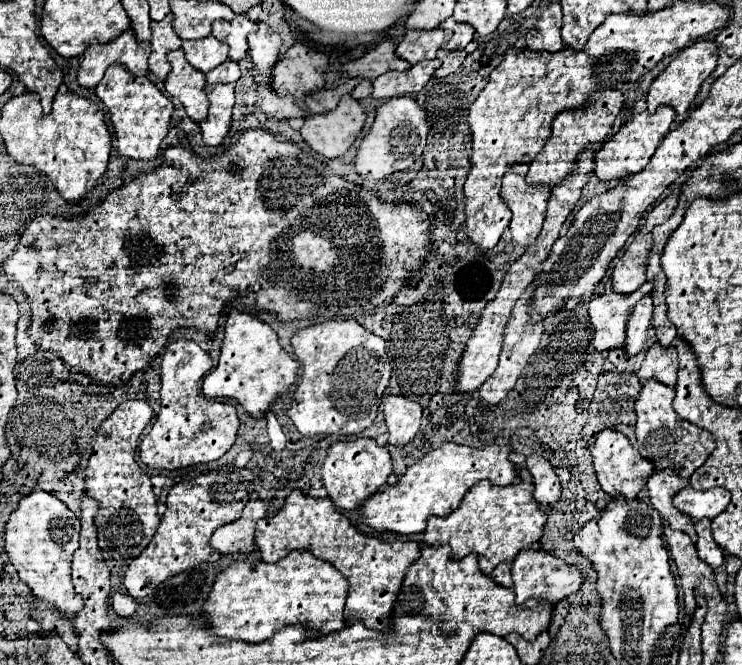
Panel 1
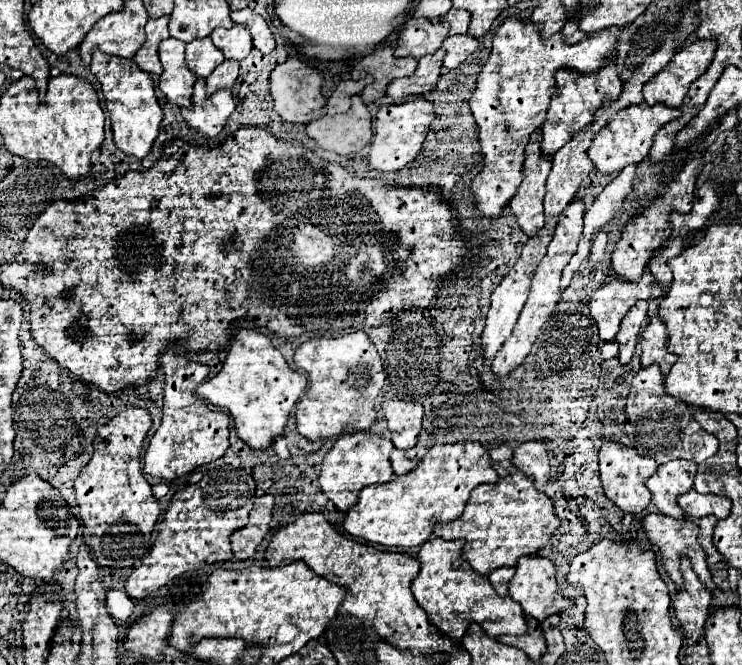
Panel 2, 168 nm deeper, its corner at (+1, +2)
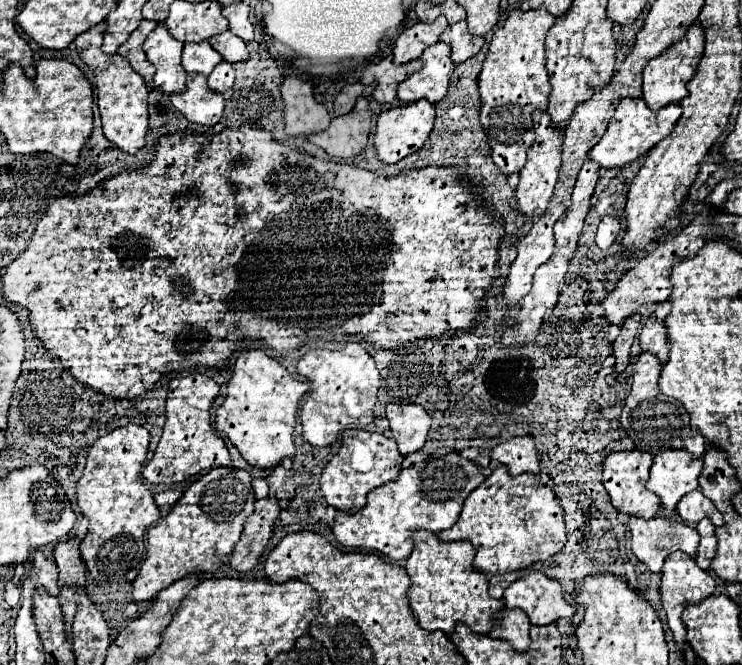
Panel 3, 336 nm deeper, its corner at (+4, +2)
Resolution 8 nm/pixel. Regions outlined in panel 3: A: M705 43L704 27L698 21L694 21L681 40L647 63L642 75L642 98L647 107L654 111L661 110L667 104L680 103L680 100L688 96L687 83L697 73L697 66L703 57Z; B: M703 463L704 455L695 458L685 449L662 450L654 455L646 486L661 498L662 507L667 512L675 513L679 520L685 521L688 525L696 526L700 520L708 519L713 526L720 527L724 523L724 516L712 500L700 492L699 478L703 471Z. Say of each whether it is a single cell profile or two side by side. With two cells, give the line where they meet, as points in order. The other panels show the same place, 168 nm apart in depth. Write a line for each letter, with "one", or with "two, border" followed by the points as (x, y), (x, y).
A: one
B: two, border (699, 489), (689, 491), (676, 504), (675, 512)

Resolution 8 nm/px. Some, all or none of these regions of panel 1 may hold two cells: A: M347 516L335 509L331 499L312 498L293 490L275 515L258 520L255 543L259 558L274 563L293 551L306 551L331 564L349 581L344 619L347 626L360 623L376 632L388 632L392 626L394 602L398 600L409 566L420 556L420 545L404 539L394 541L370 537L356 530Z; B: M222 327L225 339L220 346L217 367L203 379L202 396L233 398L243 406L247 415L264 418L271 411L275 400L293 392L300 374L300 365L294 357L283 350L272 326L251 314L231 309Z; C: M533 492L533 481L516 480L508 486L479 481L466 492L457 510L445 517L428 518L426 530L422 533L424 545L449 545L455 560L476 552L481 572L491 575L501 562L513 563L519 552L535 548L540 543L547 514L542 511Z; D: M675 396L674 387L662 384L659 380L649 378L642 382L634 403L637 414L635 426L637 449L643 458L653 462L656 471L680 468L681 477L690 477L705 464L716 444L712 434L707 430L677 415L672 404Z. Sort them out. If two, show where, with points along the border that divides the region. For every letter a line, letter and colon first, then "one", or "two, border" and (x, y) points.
A: one
B: one
C: one
D: one

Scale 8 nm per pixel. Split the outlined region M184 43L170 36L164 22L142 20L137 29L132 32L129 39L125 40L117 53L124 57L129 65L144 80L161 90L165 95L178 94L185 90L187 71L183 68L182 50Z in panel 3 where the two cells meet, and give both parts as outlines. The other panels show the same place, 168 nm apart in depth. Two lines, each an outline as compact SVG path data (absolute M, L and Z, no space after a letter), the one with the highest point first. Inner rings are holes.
M142 20L137 29L132 32L130 38L125 40L117 49L117 53L124 57L131 68L148 83L151 83L153 79L155 66L147 60L143 50L143 43L145 43L148 34L155 30L157 23L154 20Z
M164 22L157 23L157 26L151 34L148 34L145 43L143 43L143 50L147 60L155 66L155 74L151 84L161 90L165 95L178 94L185 90L185 83L187 77L187 71L183 68L182 62L182 50L184 43L180 42L170 36L167 26Z

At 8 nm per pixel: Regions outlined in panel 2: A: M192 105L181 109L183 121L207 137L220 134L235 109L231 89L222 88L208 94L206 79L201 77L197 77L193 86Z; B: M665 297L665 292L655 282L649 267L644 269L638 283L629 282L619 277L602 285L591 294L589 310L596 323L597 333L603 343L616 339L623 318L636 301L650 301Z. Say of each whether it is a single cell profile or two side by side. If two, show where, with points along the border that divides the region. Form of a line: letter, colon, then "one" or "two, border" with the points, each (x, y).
A: one
B: one

